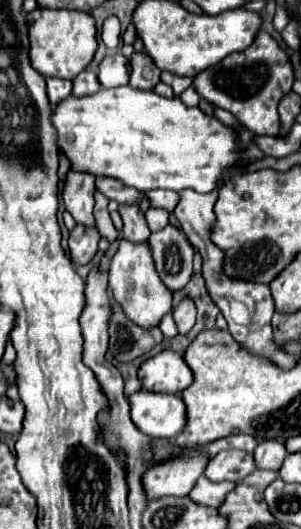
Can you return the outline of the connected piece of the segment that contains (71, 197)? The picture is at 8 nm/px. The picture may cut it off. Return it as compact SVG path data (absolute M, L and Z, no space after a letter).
M68 172L66 184L64 184L64 204L66 210L74 216L78 224L84 224L88 228L94 228L94 178L88 178L88 174L72 174Z

